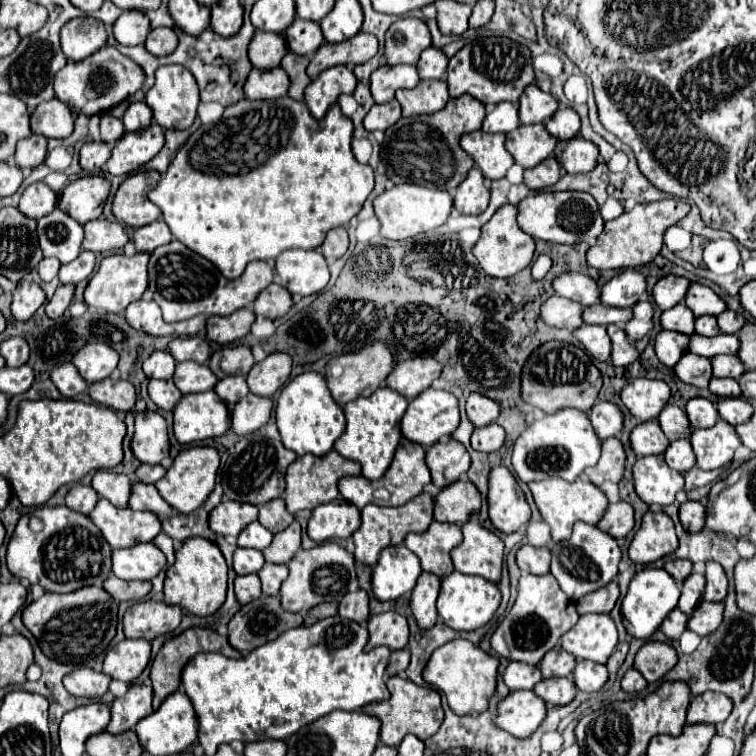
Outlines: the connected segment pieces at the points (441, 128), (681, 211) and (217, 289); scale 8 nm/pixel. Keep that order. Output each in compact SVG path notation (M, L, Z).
M467 94L451 98L447 106L435 114L401 118L385 130L385 142L381 146L381 162L387 168L387 178L393 180L393 184L409 182L453 192L475 164L473 158L459 146L459 138L465 132L479 130L483 118L485 106Z
M661 200L649 204L635 204L631 212L623 212L619 218L605 222L605 230L595 244L587 250L587 264L597 270L625 270L649 264L663 246L663 232L685 218L689 204L683 200Z
M179 240L159 246L151 252L149 260L149 290L153 292L153 300L163 310L163 318L167 322L181 322L199 314L229 316L235 310L249 306L271 282L273 268L267 262L251 262L239 278L227 280L209 260L185 248Z

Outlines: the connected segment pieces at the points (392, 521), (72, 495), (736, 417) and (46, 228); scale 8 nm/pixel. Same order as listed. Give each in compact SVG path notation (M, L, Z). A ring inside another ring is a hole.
M427 492L415 496L413 500L397 508L383 508L377 504L367 504L361 510L361 526L353 532L355 560L365 566L373 566L383 548L401 544L409 532L425 532L431 522L433 522L433 498Z
M75 484L65 496L67 506L81 514L89 514L95 508L97 500L99 500L97 492L91 486L83 486L83 484Z
M723 398L717 402L717 412L719 412L719 418L737 426L737 424L747 422L755 410L743 398Z
M55 208L51 214L37 220L37 236L43 256L53 256L61 264L67 264L81 252L83 226L63 210Z

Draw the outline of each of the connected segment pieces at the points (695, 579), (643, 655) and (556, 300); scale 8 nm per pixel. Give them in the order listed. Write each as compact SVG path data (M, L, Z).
M697 572L687 576L687 580L683 582L683 588L681 588L679 604L677 604L679 610L685 612L687 616L691 616L693 610L697 608L697 604L701 602L703 592L705 592L705 576L697 574Z
M647 642L635 656L635 668L647 682L661 680L677 664L677 652L667 642Z
M551 296L543 308L541 308L541 316L549 326L557 326L557 328L567 328L567 330L575 330L583 324L583 306L579 302L571 302L567 298L561 296Z

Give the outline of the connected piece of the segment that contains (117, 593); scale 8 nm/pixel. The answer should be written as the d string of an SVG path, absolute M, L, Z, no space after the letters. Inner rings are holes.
M109 576L103 582L103 588L117 600L141 600L149 594L151 590L151 582L123 582L117 576Z

